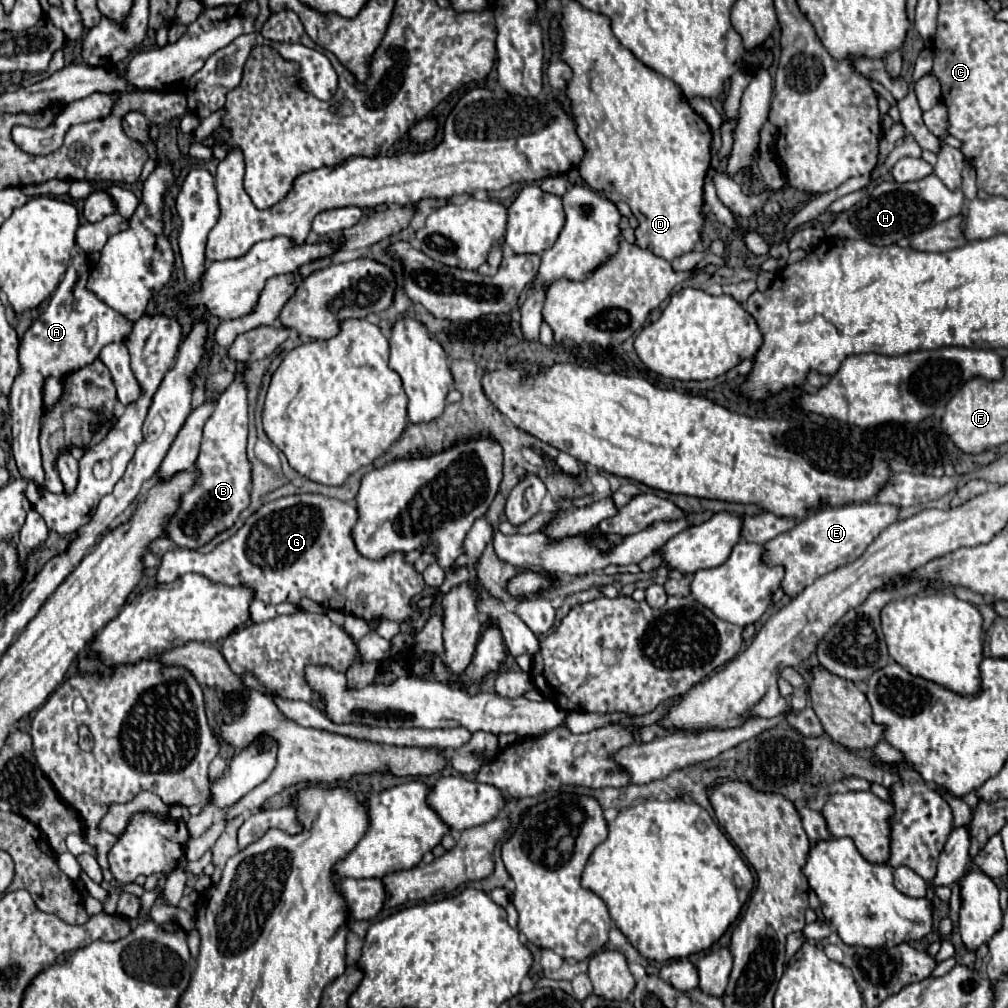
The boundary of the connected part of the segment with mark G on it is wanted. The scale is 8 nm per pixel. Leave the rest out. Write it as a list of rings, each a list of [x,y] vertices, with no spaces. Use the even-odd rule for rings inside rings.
[[[290,495],[276,499],[272,503],[262,505],[244,527],[228,541],[218,545],[212,553],[198,551],[182,551],[174,549],[164,553],[160,567],[156,569],[156,583],[172,583],[174,579],[186,573],[200,573],[212,581],[226,585],[248,585],[256,599],[278,605],[278,603],[294,603],[298,605],[302,599],[312,599],[320,603],[324,609],[338,609],[342,613],[352,613],[364,619],[372,629],[378,629],[382,621],[396,623],[412,623],[414,607],[412,599],[424,589],[424,579],[414,571],[412,565],[404,563],[404,555],[390,555],[382,561],[372,561],[358,551],[354,551],[354,541],[350,539],[350,531],[356,523],[358,515],[352,505],[342,503],[338,499],[330,499],[324,495]]]

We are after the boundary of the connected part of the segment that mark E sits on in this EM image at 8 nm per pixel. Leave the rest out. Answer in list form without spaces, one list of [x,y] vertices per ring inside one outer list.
[[[852,503],[820,509],[814,515],[806,517],[802,523],[798,523],[798,527],[794,527],[792,531],[778,535],[778,539],[772,539],[770,543],[764,543],[764,561],[770,565],[784,565],[786,575],[782,579],[782,589],[788,597],[796,597],[818,577],[858,559],[872,543],[872,539],[876,539],[886,527],[890,527],[898,519],[900,507],[890,503]]]

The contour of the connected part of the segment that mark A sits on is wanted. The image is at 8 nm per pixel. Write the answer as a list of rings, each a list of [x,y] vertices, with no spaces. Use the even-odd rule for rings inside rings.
[[[80,253],[74,257],[74,261],[70,263],[64,279],[60,281],[58,289],[54,291],[54,295],[50,297],[48,307],[38,315],[38,319],[32,323],[32,327],[26,331],[22,343],[20,343],[20,351],[18,351],[18,361],[20,361],[20,373],[14,379],[12,391],[10,391],[10,411],[12,411],[12,453],[18,465],[18,471],[22,477],[36,481],[40,487],[44,483],[44,471],[42,471],[42,457],[40,457],[40,429],[42,429],[42,415],[44,415],[44,405],[42,405],[42,397],[44,397],[44,381],[54,375],[54,377],[66,377],[70,371],[78,371],[90,363],[94,363],[94,359],[98,357],[100,349],[108,343],[114,341],[126,341],[128,335],[132,333],[132,321],[128,321],[124,315],[120,315],[118,311],[106,307],[106,303],[102,303],[90,289],[88,289],[88,273],[82,273],[80,269],[86,265],[88,269],[88,255]],[[92,317],[98,317],[98,335],[96,335],[96,343],[92,347],[84,345],[84,333],[80,331],[82,325],[86,325]]]

